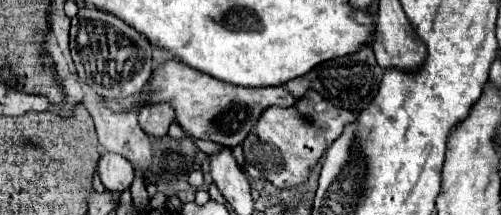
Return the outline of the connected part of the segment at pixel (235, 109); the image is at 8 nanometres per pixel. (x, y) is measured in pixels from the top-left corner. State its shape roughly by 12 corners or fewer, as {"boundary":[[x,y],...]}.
{"boundary":[[168,60],[150,104],[168,102],[192,136],[234,148],[282,86],[242,88]]}

